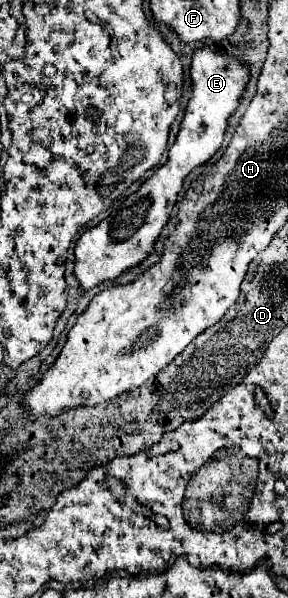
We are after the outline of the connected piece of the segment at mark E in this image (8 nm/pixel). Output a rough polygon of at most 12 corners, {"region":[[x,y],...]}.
{"region":[[208,48],[168,162],[122,208],[82,232],[84,290],[154,248],[184,178],[220,148],[250,78]]}

